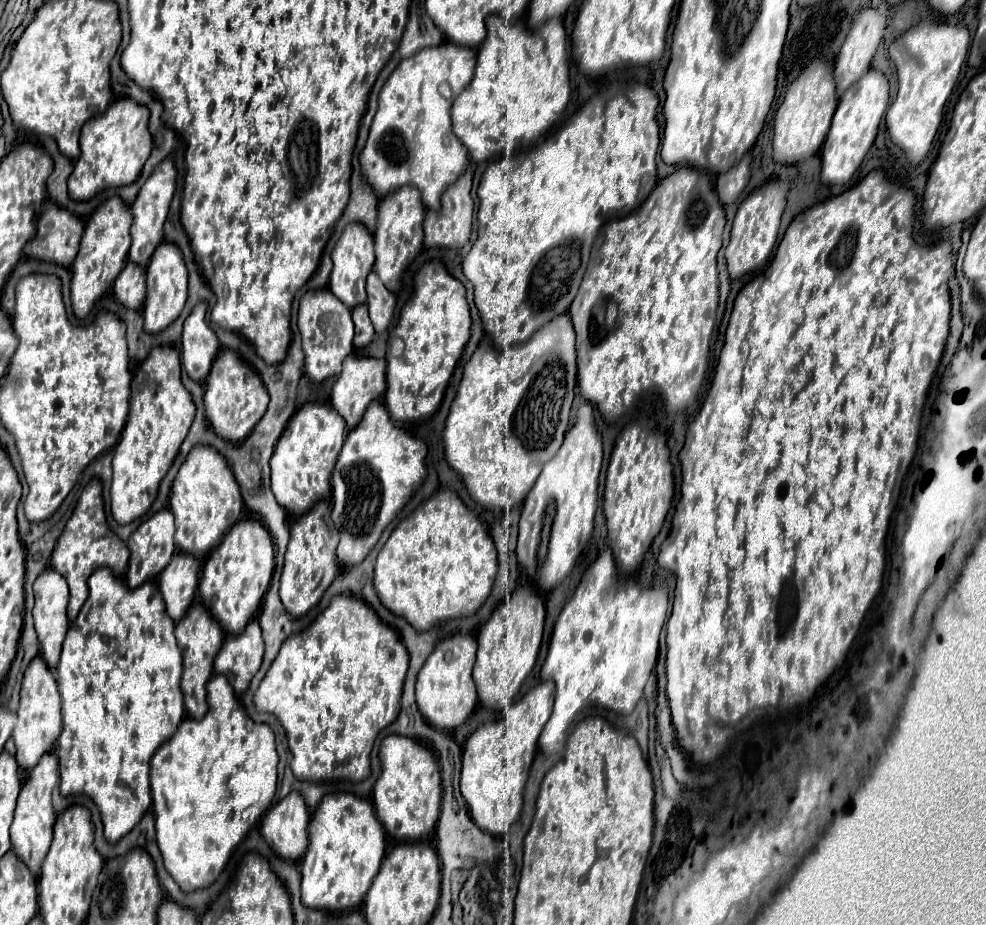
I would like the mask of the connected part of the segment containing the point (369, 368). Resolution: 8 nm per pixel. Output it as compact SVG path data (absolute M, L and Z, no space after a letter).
M350 355L350 357L344 361L344 369L342 369L340 377L336 379L336 383L334 383L334 387L332 387L332 407L344 417L348 429L352 429L352 427L356 427L356 423L360 423L360 419L362 419L366 407L368 407L372 401L382 399L384 387L386 387L384 371L386 371L384 359L354 357L354 355Z

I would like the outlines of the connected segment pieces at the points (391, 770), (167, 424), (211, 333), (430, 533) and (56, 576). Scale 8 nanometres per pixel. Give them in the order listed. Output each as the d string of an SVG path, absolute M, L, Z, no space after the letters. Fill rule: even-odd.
M390 735L382 743L380 759L382 759L382 773L372 793L374 809L380 823L396 839L402 841L428 839L436 829L442 801L442 775L436 757L410 737Z
M154 347L132 379L130 415L114 449L114 481L110 489L112 517L128 525L142 517L158 495L160 481L172 467L174 457L194 421L194 401L180 379L180 351L176 347Z
M198 303L190 317L184 321L182 333L182 363L188 371L188 377L198 383L204 383L204 379L208 377L208 371L220 347L216 331L206 321L206 313L208 305Z
M438 489L392 531L390 539L386 541L376 559L374 589L384 607L388 607L394 615L408 619L408 623L412 623L416 631L428 631L448 619L474 615L492 591L496 579L496 565L496 545L484 525L478 521L478 517L464 507L460 497L452 489Z
M50 569L44 571L34 583L34 597L36 597L36 603L34 603L34 627L36 627L38 641L40 641L40 653L42 653L42 659L46 661L46 665L50 669L54 669L58 665L58 661L60 661L62 641L64 641L66 631L70 627L68 617L66 617L66 605L68 605L66 579L56 571L50 571Z

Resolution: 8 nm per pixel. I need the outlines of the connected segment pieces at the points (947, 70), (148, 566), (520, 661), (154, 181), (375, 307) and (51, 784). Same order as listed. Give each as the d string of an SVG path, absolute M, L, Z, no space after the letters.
M922 21L890 45L890 57L898 69L898 95L886 113L886 127L912 165L918 165L930 151L942 121L942 109L950 97L962 63L968 55L970 31L964 25L940 25Z
M162 509L154 513L150 519L146 519L128 539L128 549L130 549L130 565L126 571L126 583L128 587L136 589L146 581L158 579L160 571L170 563L172 555L176 553L176 543L174 543L174 515L170 509Z
M520 587L508 603L500 605L478 633L478 657L474 665L474 681L480 703L486 709L508 709L520 685L532 671L544 633L546 605L530 587Z
M164 159L154 173L150 175L150 179L144 183L144 187L140 189L136 201L132 203L132 215L134 215L134 223L132 223L132 247L128 253L128 259L140 267L146 267L154 249L164 241L164 221L168 217L168 209L170 209L170 201L174 195L174 181L176 181L176 169L172 159Z
M374 271L368 275L366 291L368 291L368 311L370 311L374 331L376 331L376 335L382 335L392 321L396 297L394 297L394 293L390 293L384 287L384 283L380 281L380 277Z
M46 753L34 767L34 771L28 775L28 781L20 791L14 823L10 829L12 851L28 865L28 869L34 875L40 873L40 865L52 845L52 827L56 821L56 811L52 809L52 789L56 787L56 783L58 783L58 759L54 753Z

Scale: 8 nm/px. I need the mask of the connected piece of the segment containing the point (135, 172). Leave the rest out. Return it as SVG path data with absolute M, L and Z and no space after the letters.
M132 99L114 101L102 117L92 117L80 129L80 149L82 155L74 163L74 171L68 179L70 199L88 201L98 191L108 187L124 187L138 179L150 151L152 137L148 131L148 109L134 103Z

